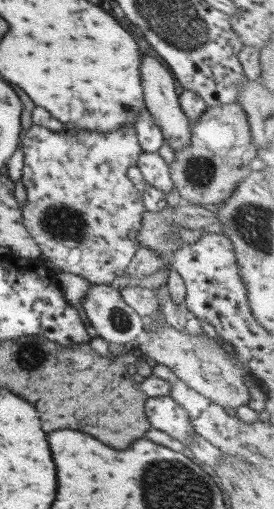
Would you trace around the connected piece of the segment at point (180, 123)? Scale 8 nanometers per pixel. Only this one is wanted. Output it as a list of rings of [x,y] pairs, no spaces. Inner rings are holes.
[[[155,54],[153,56],[145,56],[143,64],[141,64],[141,80],[143,80],[143,92],[145,92],[145,104],[149,112],[155,120],[155,124],[159,126],[163,134],[163,138],[167,144],[175,150],[185,150],[191,142],[190,120],[183,112],[179,102],[179,94],[175,92],[175,79],[167,65],[162,62]]]

